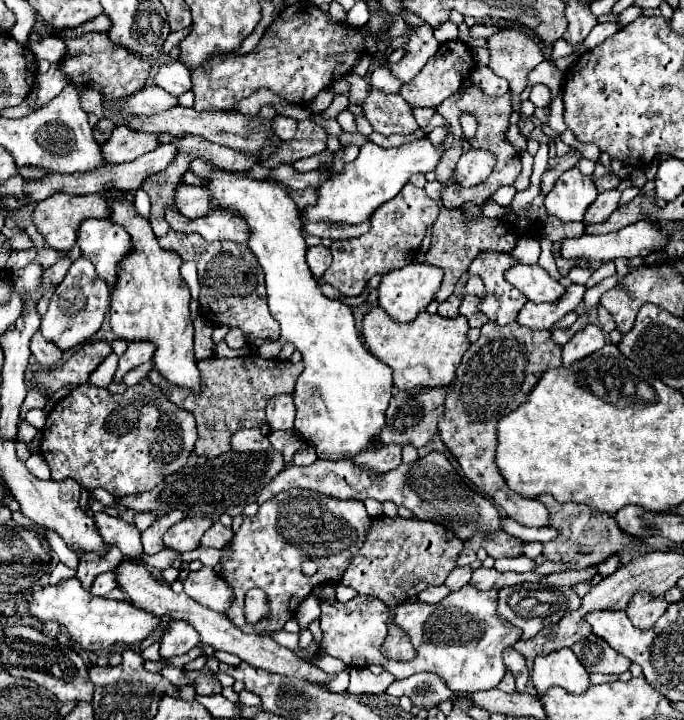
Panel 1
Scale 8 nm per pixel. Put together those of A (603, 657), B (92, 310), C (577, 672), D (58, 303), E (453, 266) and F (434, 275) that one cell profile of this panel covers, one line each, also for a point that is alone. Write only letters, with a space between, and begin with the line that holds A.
A
B D
C
E
F

